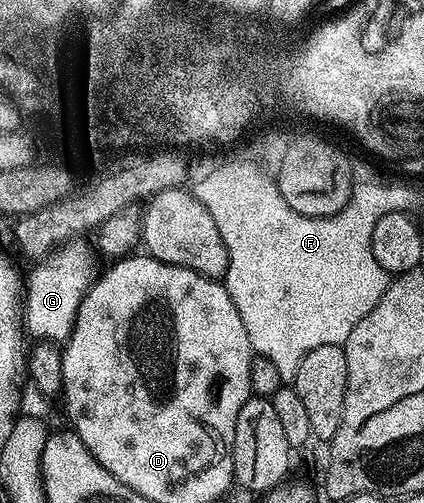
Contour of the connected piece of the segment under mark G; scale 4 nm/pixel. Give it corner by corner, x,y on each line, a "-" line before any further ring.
72,239
61,244
43,258
26,277
26,292
22,297
22,316
29,334
36,339
66,339
72,334
72,328
78,315
78,307
94,280
92,272
96,261
92,258
92,249
82,239

